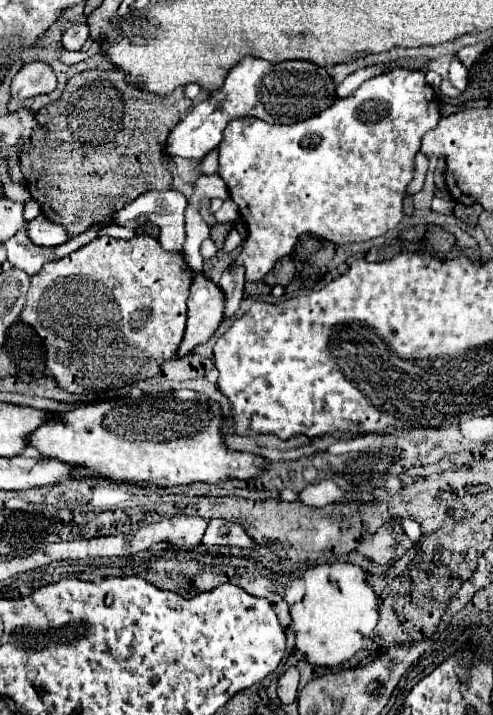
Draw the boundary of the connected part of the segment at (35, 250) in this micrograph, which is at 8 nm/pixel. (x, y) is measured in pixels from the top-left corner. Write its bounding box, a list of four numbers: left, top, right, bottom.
[4,222,102,274]

